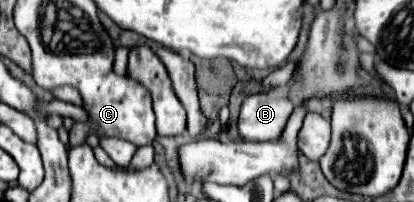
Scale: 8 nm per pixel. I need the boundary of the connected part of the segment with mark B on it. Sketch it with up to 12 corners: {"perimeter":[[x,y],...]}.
{"perimeter":[[250,94],[240,110],[242,140],[278,140],[294,104]]}

